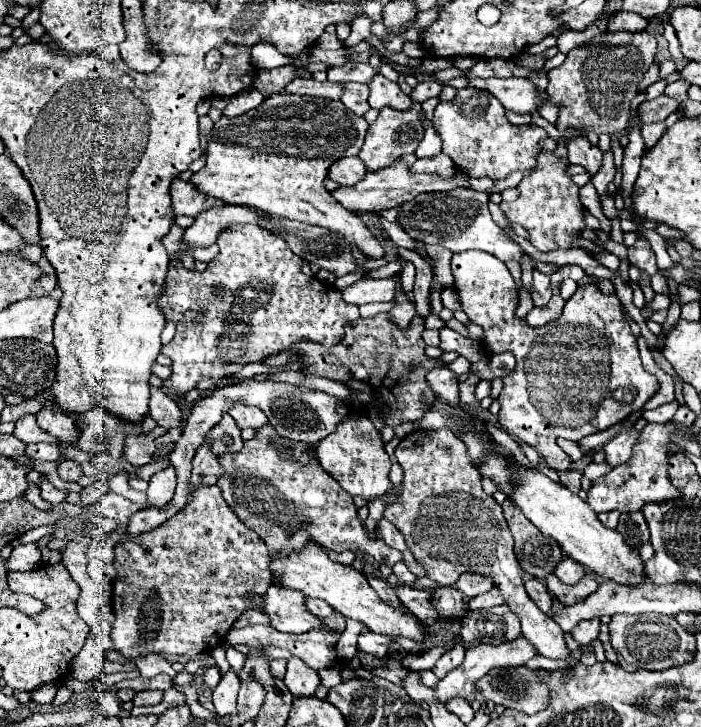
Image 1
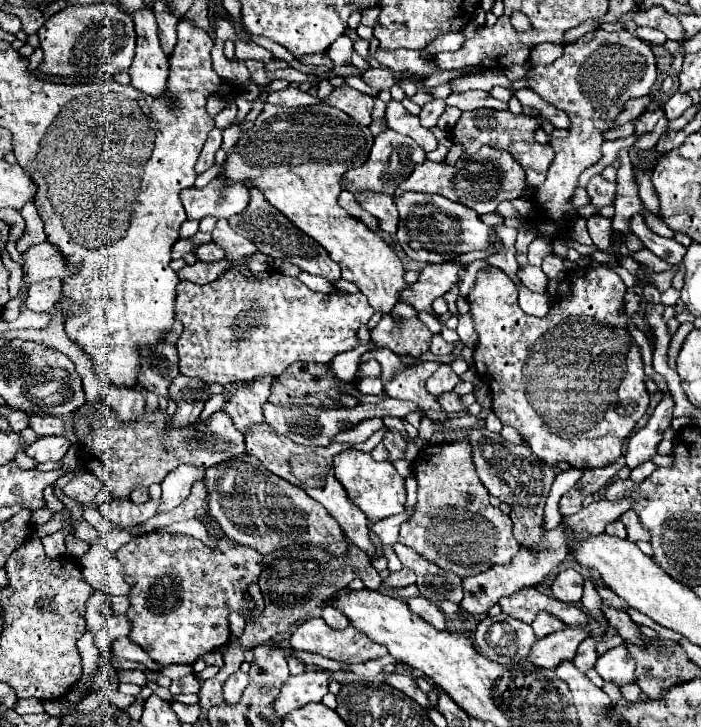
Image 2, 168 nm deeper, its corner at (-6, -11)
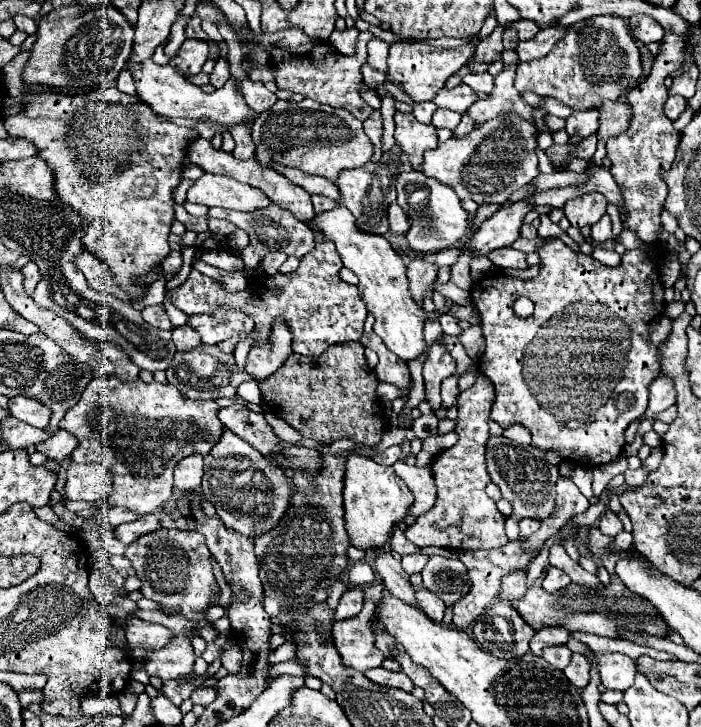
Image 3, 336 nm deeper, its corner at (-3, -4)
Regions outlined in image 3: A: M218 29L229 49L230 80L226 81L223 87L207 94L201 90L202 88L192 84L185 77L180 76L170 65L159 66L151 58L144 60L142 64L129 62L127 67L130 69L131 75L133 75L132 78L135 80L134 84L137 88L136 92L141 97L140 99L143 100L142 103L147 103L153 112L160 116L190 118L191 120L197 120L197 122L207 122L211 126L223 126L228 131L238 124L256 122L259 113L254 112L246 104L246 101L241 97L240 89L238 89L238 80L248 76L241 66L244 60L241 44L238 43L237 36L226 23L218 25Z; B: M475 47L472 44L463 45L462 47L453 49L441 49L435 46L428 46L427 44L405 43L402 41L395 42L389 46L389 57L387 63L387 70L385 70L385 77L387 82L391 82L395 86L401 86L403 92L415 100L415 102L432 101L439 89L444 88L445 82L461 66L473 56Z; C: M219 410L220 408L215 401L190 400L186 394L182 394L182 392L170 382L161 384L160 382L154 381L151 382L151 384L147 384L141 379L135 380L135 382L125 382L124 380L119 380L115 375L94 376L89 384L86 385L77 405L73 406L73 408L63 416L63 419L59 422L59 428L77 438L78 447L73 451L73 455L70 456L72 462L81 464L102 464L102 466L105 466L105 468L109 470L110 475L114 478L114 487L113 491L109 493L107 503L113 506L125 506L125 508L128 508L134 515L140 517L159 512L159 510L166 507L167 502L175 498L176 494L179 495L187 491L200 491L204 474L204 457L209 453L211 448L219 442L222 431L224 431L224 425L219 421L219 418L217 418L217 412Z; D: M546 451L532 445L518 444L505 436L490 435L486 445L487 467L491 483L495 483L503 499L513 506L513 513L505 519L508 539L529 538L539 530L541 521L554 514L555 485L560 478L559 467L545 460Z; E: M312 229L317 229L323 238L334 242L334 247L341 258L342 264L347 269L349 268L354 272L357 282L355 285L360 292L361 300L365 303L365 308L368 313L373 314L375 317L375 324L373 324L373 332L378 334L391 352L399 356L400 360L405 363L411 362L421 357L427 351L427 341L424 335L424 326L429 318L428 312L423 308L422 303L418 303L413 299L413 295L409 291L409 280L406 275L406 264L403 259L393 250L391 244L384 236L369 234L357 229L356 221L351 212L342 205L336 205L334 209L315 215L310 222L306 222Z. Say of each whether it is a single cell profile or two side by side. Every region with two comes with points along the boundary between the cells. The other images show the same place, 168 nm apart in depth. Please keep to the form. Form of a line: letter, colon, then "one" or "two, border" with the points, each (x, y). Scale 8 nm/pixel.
A: one
B: one
C: two, border (204, 456), (202, 454), (187, 455), (174, 466), (173, 490), (175, 494)
D: two, border (540, 521), (530, 517), (522, 519), (518, 523), (517, 531), (520, 537)
E: one

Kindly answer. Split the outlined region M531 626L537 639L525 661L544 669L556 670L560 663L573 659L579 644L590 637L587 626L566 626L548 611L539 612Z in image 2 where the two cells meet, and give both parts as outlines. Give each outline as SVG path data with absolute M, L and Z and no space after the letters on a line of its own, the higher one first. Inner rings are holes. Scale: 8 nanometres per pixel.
M548 611L539 612L531 626L537 638L545 638L545 635L550 635L555 631L561 631L566 628L565 623L554 617L554 615L549 614Z
M566 626L561 631L545 635L545 638L537 638L525 661L544 669L556 670L560 663L576 656L579 644L587 637L590 637L587 626Z

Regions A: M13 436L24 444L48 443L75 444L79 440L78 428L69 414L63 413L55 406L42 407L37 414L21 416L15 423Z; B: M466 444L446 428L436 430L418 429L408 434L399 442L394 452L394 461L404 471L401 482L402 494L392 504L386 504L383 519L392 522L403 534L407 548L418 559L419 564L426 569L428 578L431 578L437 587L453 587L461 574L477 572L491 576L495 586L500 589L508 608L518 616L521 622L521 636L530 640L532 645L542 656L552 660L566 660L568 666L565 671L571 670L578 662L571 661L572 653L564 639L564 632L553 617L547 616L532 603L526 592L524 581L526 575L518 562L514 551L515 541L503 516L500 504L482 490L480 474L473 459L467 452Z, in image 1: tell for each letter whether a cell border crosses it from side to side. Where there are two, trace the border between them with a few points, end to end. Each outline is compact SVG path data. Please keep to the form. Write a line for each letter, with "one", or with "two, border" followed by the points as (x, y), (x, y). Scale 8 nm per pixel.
A: two, border (35, 415), (35, 421), (61, 441)
B: one

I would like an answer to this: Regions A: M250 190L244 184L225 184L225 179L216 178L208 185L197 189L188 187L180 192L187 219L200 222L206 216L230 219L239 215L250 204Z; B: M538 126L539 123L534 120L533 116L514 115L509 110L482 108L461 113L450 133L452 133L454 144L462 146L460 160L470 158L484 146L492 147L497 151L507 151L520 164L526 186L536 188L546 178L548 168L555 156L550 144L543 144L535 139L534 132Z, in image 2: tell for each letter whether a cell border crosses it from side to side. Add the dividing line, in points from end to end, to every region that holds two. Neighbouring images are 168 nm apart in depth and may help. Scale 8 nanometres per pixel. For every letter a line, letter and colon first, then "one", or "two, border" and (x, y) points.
A: one
B: one

